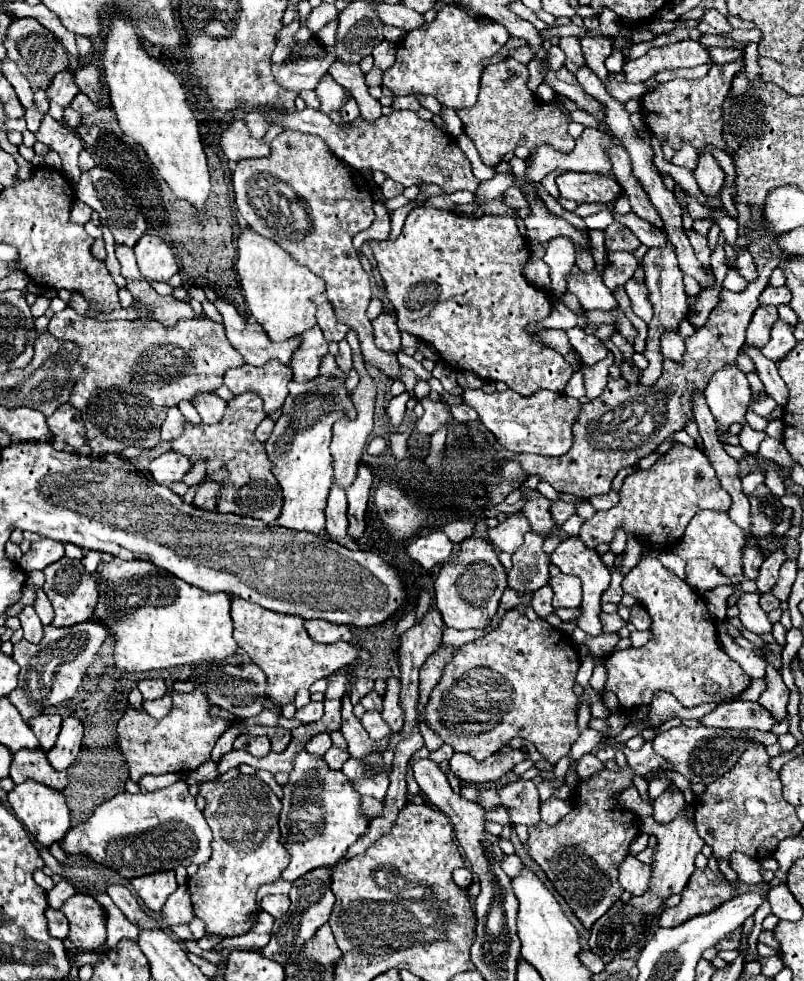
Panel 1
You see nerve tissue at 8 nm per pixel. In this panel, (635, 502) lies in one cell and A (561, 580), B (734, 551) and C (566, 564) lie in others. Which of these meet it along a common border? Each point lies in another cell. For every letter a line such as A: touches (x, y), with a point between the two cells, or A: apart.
A: apart
B: touches (693, 516)
C: touches (584, 543)

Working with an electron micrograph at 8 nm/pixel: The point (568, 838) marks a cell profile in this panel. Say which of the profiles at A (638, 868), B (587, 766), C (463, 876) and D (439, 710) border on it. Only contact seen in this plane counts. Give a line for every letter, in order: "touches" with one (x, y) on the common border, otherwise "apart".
A: touches (618, 873)
B: touches (592, 776)
C: apart
D: apart

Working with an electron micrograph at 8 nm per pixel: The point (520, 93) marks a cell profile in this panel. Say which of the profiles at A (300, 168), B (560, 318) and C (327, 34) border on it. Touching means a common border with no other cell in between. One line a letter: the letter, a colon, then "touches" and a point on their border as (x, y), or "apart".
A: apart
B: apart
C: apart

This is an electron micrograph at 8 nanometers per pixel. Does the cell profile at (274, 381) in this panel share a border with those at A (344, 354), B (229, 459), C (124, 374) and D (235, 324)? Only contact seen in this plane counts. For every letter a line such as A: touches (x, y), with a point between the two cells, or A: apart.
A: apart
B: touches (257, 395)
C: touches (231, 368)
D: touches (267, 362)

